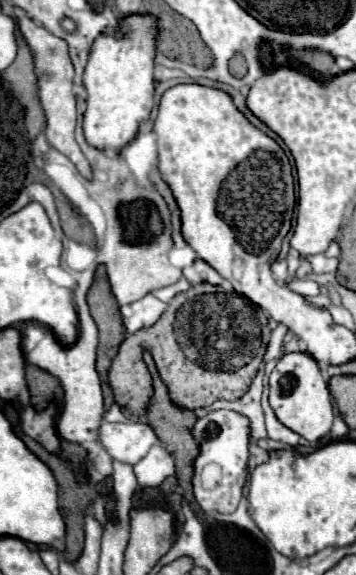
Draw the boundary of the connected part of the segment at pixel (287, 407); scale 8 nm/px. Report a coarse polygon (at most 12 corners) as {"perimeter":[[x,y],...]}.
{"perimeter":[[284,353],[270,373],[276,417],[306,437],[330,433],[334,407],[318,361]]}

